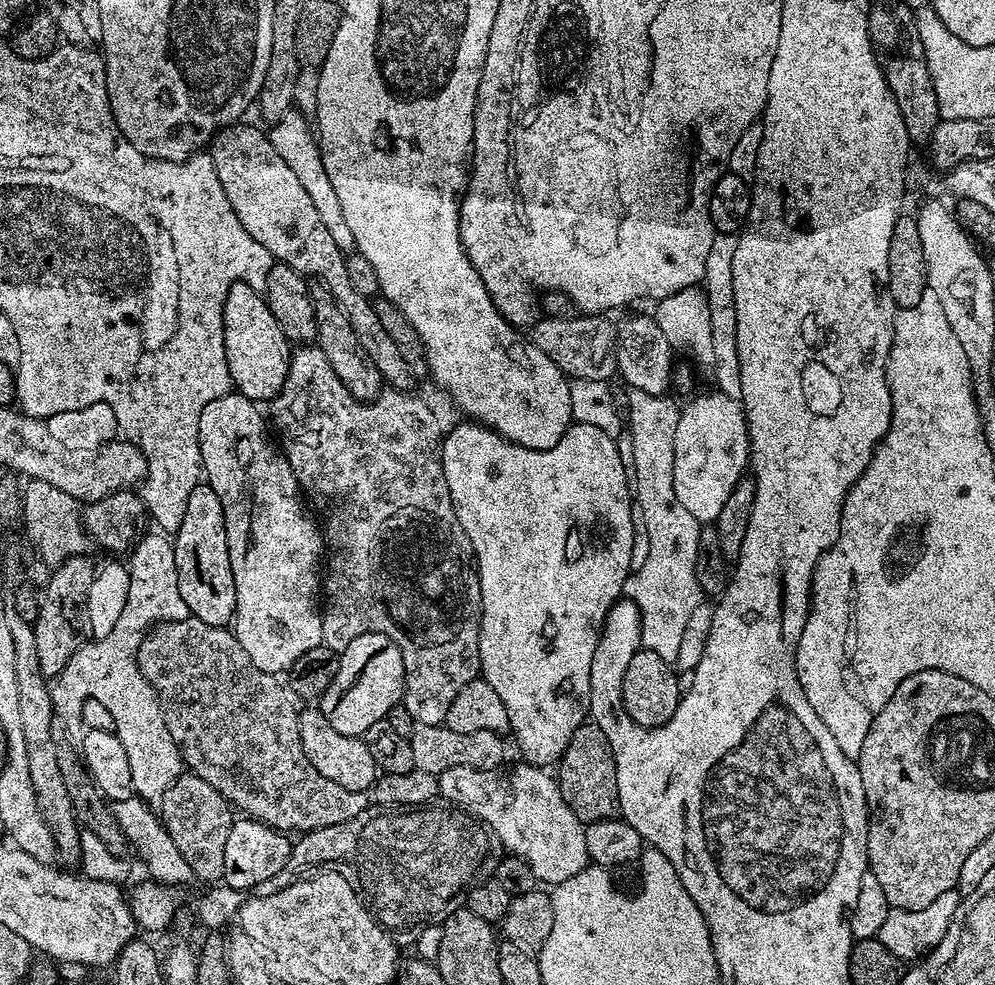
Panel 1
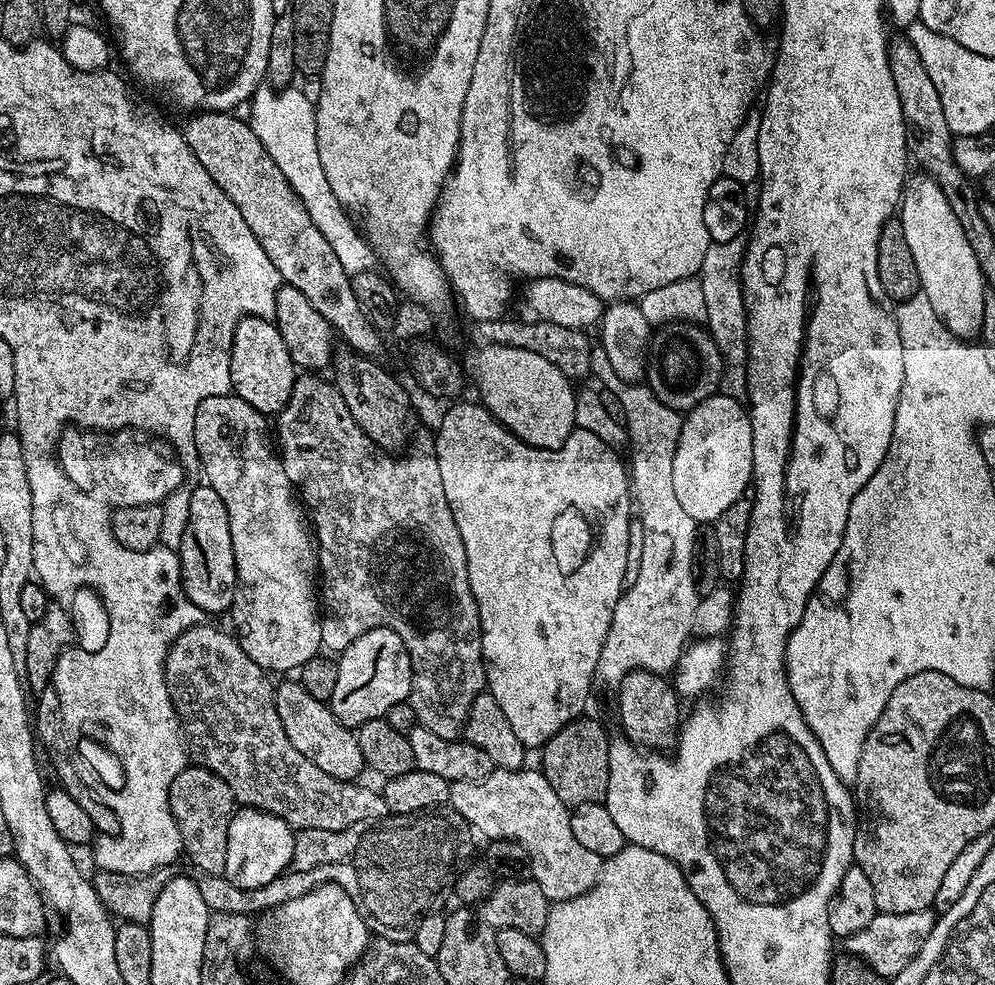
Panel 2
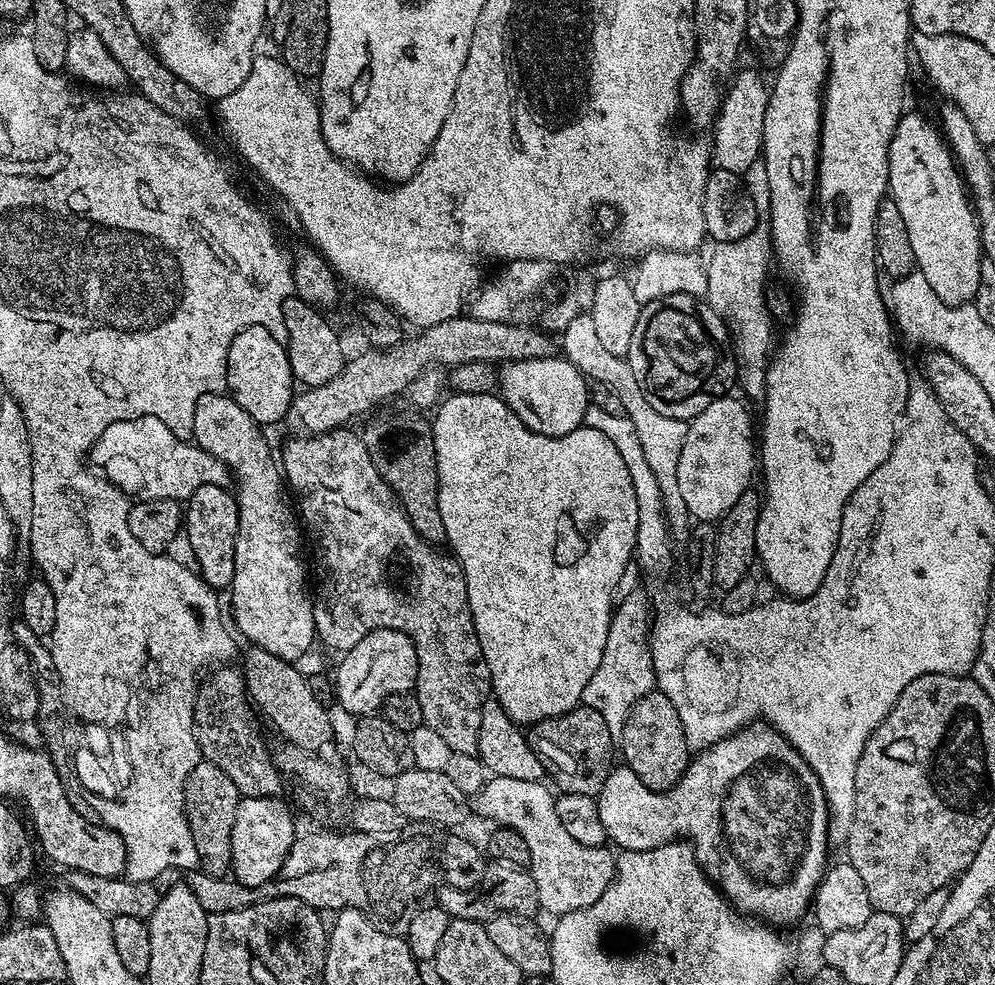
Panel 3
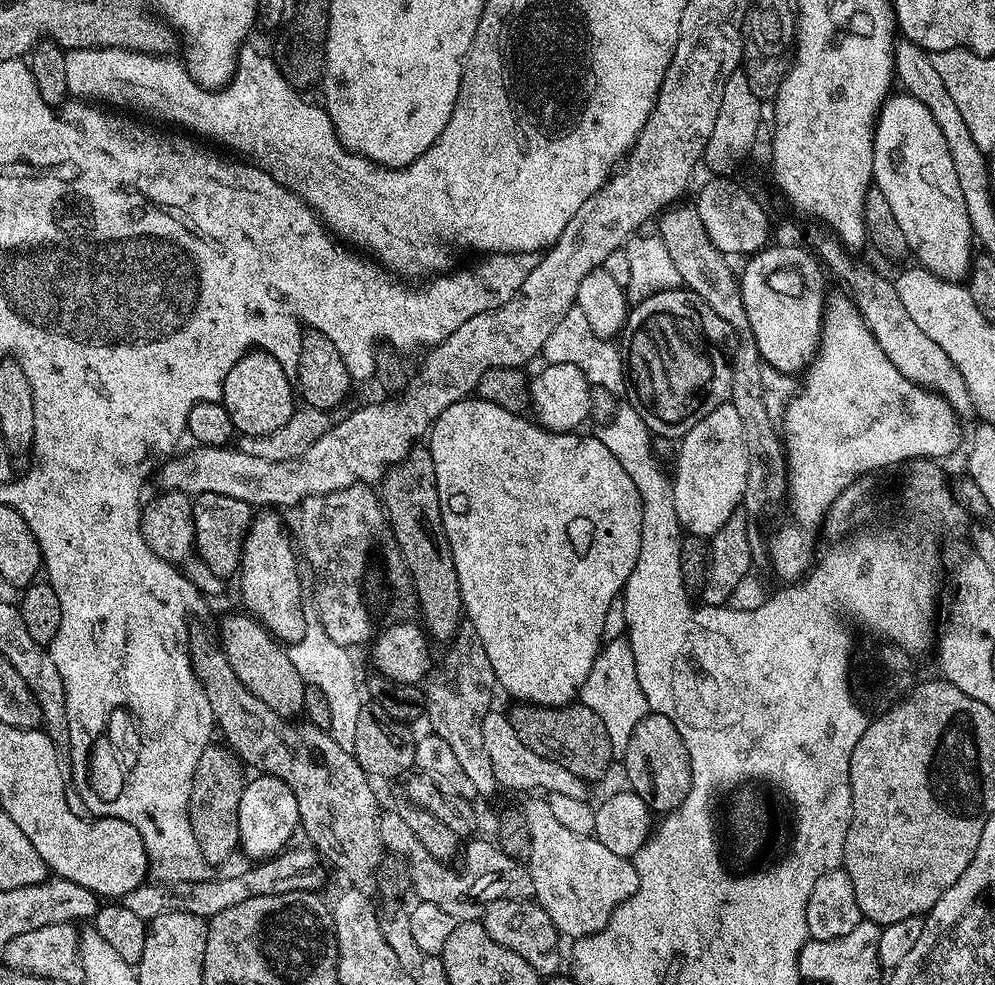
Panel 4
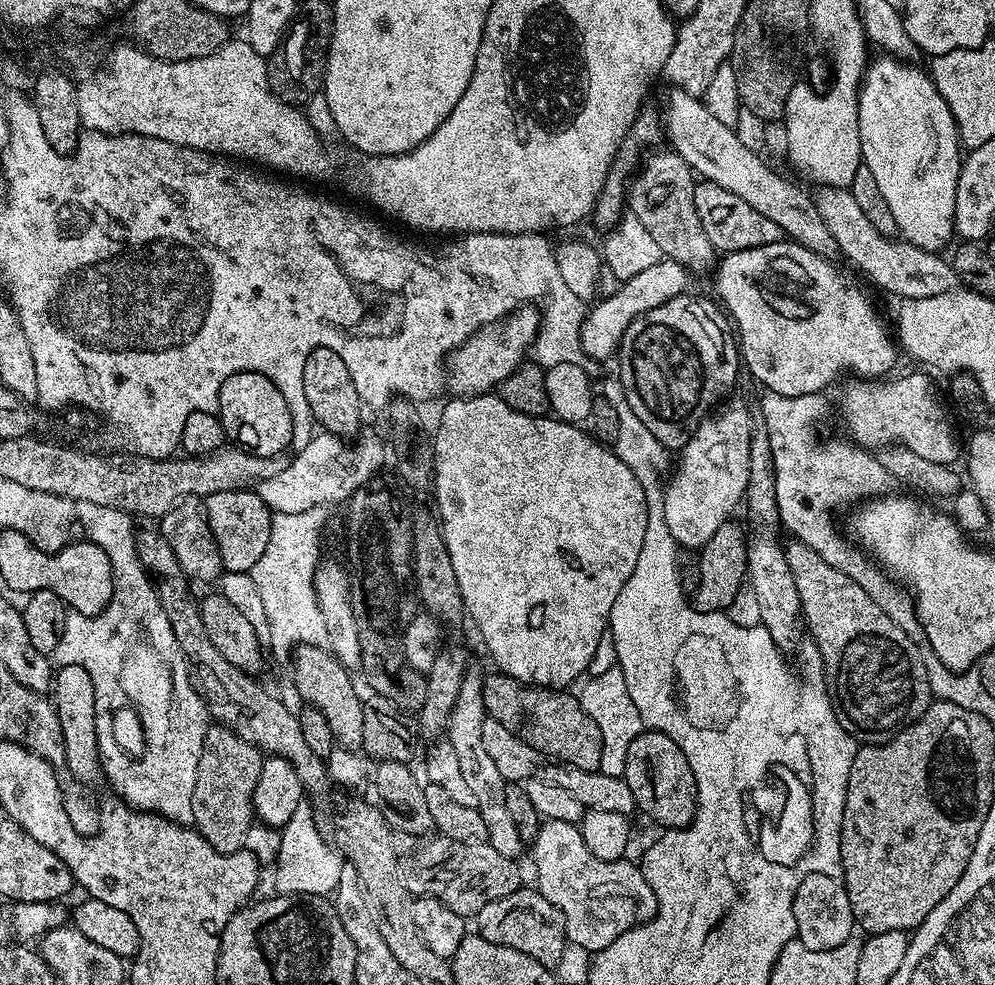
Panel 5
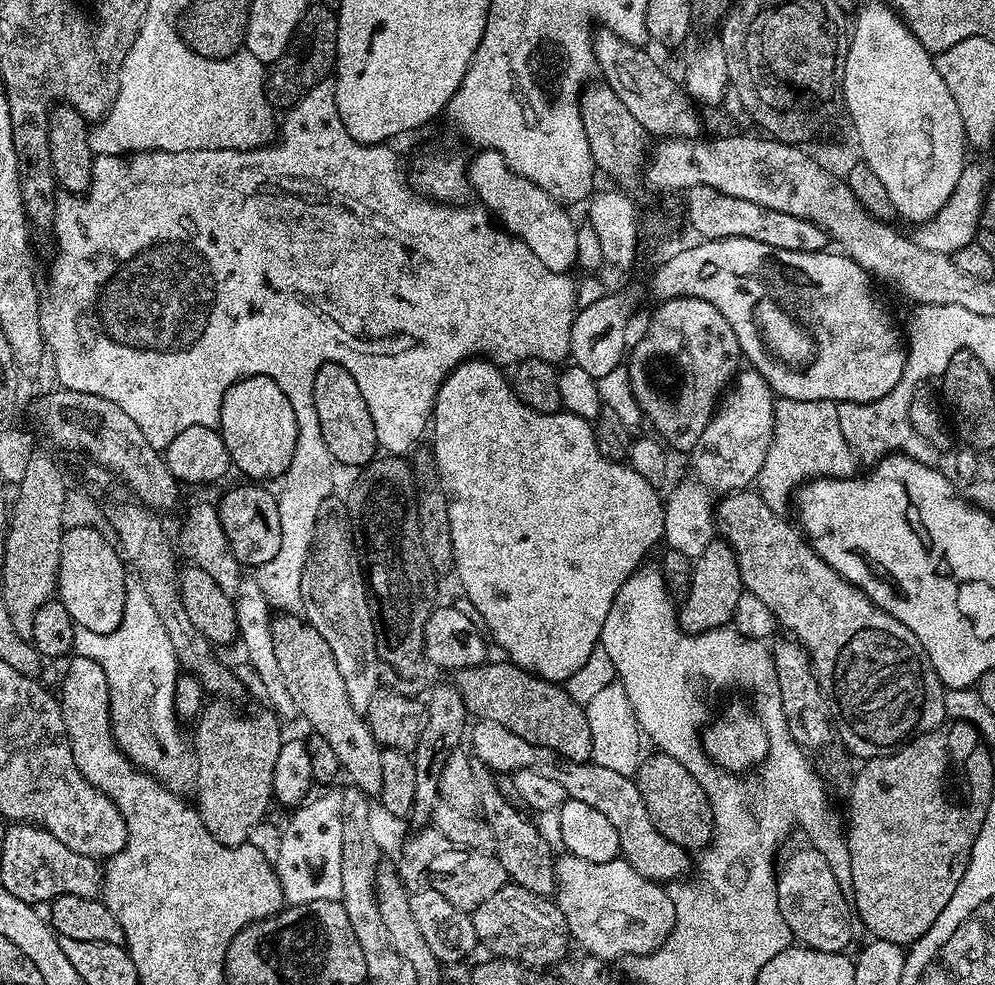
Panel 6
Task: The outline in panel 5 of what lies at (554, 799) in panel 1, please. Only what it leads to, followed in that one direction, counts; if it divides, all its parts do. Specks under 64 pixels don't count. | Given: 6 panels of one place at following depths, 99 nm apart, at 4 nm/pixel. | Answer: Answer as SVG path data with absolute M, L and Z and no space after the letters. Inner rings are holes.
M544 820L541 823L530 852L536 855L535 887L562 914L566 922L566 934L573 945L585 948L588 954L601 952L614 938L626 934L626 930L635 928L637 924L644 924L656 914L656 899L654 890L646 882L644 873L635 863L631 864L628 858L619 860L603 860L595 856L586 846L579 827L570 822Z

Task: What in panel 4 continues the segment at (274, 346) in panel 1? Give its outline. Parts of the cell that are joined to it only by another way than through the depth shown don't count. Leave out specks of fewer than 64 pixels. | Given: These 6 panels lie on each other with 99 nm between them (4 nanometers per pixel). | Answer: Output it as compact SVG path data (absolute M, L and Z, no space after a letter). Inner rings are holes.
M259 350L245 352L241 360L234 362L234 366L230 366L230 374L226 374L224 379L222 403L226 414L230 414L230 422L233 429L239 435L241 432L242 435L248 436L247 438L269 436L274 430L286 426L286 422L292 417L292 413L298 407L298 400L294 395L293 381L284 372L283 366L270 353Z

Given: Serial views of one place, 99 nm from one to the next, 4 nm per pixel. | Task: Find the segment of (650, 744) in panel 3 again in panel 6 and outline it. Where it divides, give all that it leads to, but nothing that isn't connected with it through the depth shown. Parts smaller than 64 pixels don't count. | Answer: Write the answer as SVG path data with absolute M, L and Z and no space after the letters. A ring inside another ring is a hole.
M661 751L655 755L645 755L641 759L634 779L658 834L682 849L703 850L712 841L712 807L707 794L682 762Z

